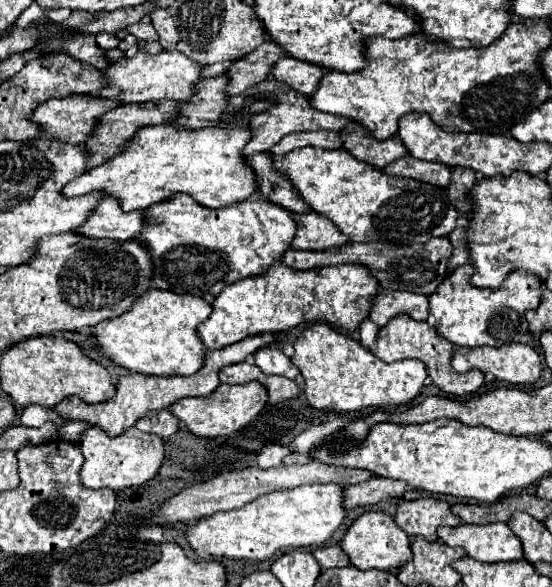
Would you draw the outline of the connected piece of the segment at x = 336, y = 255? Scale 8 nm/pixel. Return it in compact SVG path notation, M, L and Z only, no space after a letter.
M433 238L425 244L413 246L395 246L385 242L369 242L369 244L343 244L341 248L329 248L325 252L309 252L309 250L289 250L283 256L283 262L295 270L323 268L331 264L361 264L373 272L373 278L379 282L383 290L405 290L429 296L435 288L445 280L447 260L451 258L453 246L447 238Z

